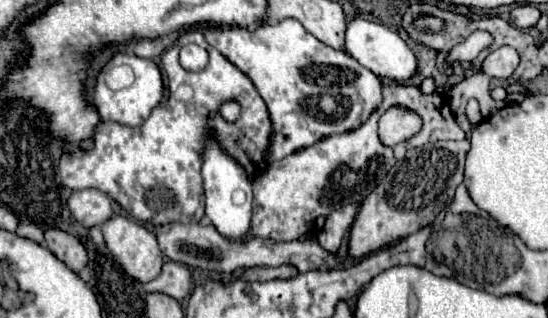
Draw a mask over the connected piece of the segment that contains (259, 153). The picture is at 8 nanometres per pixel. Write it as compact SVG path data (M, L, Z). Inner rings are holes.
M193 32L189 36L181 36L167 52L163 52L161 60L167 80L169 80L169 100L165 108L155 108L143 126L127 128L119 122L99 122L93 132L93 148L81 150L75 148L71 152L63 152L59 160L61 182L71 190L97 188L105 192L111 200L115 200L127 214L137 218L139 222L157 226L173 220L197 220L197 216L205 214L205 196L203 196L203 180L201 180L201 138L209 128L215 130L215 138L223 144L223 148L247 170L249 176L261 174L267 166L265 148L269 146L271 120L255 90L253 82L231 64L221 52L209 46L203 34ZM187 44L199 44L209 54L209 64L201 72L187 72L179 64L179 50ZM183 86L191 88L191 98L183 98ZM217 90L231 94L233 100L241 106L241 116L235 122L221 120L217 114ZM151 190L167 190L175 206L167 206L163 210L155 210L147 204L147 194Z

